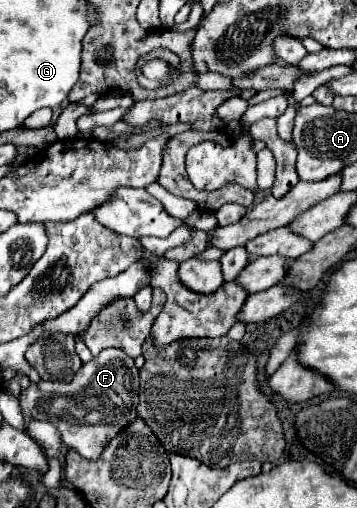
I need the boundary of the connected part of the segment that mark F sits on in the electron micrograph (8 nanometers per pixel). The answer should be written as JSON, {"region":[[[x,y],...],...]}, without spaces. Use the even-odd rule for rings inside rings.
{"region":[[[106,348],[88,364],[82,364],[72,382],[30,384],[18,400],[26,422],[30,418],[42,418],[54,424],[68,448],[76,450],[82,458],[98,460],[108,442],[138,418],[138,384],[138,368],[134,366],[134,360],[128,354],[122,354],[122,350]],[[90,412],[100,418],[98,424],[86,422]]]}

